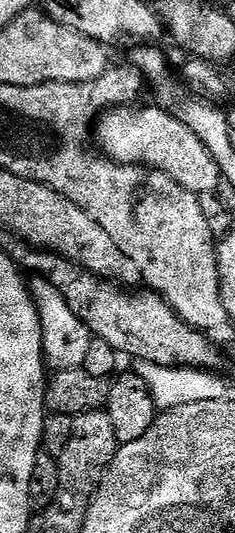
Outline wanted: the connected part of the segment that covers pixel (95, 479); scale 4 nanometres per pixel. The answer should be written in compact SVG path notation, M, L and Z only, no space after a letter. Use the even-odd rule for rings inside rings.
M96 409L74 417L71 427L71 443L67 443L67 447L63 447L63 451L57 457L59 487L61 488L57 492L58 506L70 507L70 512L76 513L82 510L87 502L92 501L101 478L104 477L109 464L113 462L118 448L115 427L111 427L108 413Z

